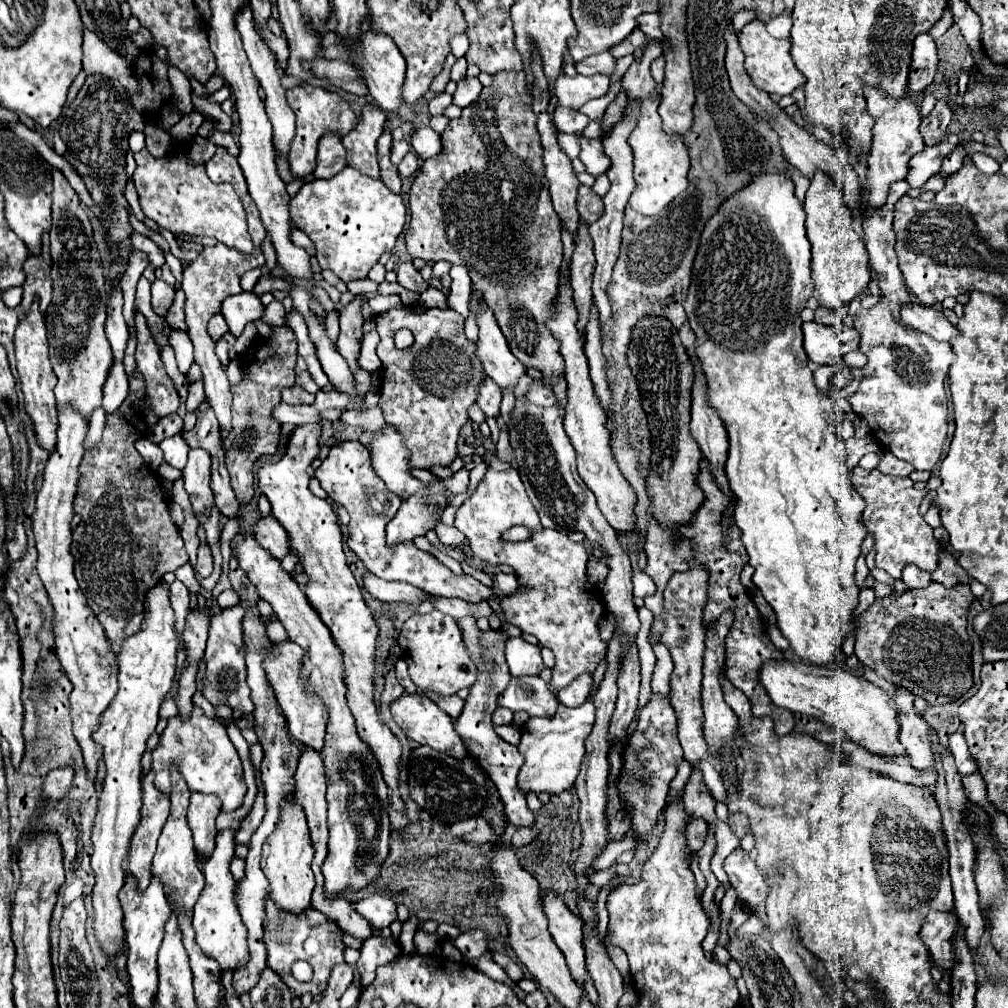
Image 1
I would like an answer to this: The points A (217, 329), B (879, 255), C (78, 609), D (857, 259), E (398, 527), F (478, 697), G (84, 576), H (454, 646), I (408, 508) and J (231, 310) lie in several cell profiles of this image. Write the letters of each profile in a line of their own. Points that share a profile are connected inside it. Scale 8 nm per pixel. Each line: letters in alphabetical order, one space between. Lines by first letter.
A
B
C
D
E I
F
G
H
J

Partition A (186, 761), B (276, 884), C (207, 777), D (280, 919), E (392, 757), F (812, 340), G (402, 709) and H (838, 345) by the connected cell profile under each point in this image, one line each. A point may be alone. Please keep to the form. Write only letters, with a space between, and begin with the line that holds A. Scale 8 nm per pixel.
A C
B
D
E
F H
G

